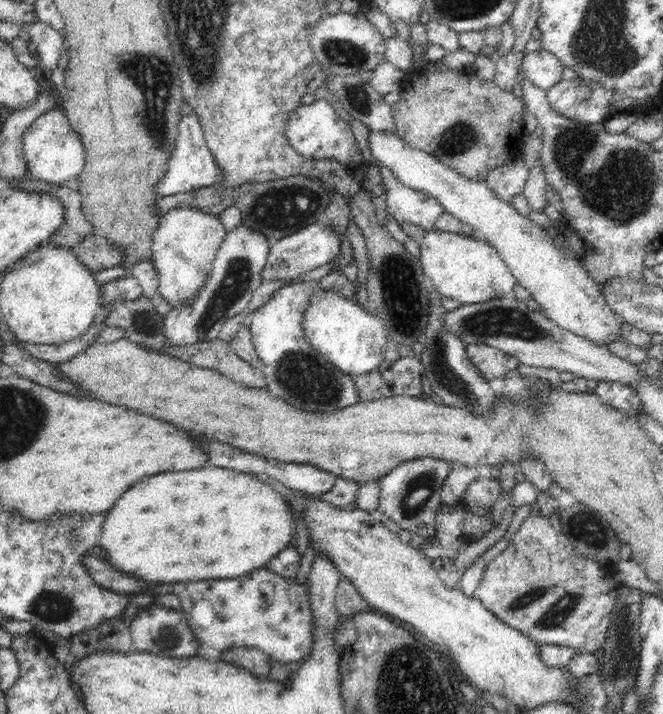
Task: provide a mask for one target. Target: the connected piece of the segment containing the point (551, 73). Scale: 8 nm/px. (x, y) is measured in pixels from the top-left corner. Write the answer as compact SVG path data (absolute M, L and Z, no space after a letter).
M544 50L524 54L520 70L524 76L538 88L550 90L556 82L562 80L562 69L565 66L553 56L551 52Z

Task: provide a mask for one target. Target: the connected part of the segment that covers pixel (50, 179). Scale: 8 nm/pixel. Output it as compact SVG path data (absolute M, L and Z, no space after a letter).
M59 107L46 111L29 126L23 136L23 157L29 173L48 184L77 179L85 166L84 145Z

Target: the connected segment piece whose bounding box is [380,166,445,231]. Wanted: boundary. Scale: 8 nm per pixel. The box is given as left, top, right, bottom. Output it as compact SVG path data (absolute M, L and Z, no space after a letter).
M380 166L380 176L387 188L387 211L396 222L412 223L424 231L434 230L434 222L445 212L433 196L404 186L394 173Z

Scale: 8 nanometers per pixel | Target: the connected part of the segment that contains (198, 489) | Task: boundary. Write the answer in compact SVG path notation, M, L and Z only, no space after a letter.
M229 468L144 478L122 494L97 540L106 562L142 582L238 578L291 546L296 525L287 499L263 478Z

